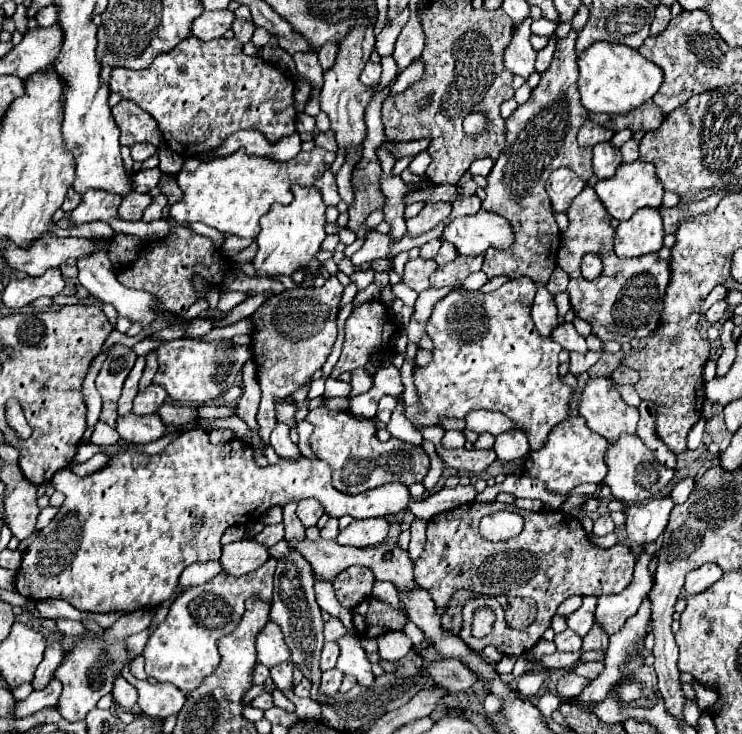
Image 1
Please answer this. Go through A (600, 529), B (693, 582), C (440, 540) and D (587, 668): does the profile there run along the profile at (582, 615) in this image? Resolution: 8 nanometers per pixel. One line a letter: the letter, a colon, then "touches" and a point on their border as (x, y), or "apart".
A: apart
B: apart
C: touches (591, 595)
D: apart

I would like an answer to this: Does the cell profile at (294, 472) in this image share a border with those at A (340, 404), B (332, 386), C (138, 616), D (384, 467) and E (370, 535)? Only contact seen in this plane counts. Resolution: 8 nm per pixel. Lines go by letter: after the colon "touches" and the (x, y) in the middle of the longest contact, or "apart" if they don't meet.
A: apart
B: apart
C: touches (127, 612)
D: touches (355, 494)
E: touches (370, 517)

